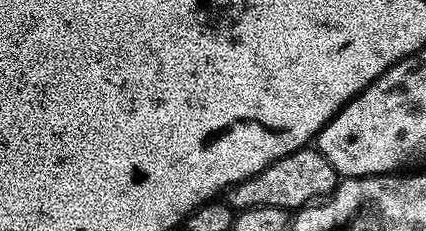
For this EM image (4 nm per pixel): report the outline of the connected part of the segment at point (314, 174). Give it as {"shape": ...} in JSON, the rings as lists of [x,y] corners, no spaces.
{"shape":[[[314,147],[295,151],[285,158],[280,158],[266,169],[259,171],[252,178],[244,179],[228,189],[226,201],[233,210],[246,208],[270,207],[297,211],[301,207],[323,200],[331,195],[339,183],[340,176],[328,161]]]}

